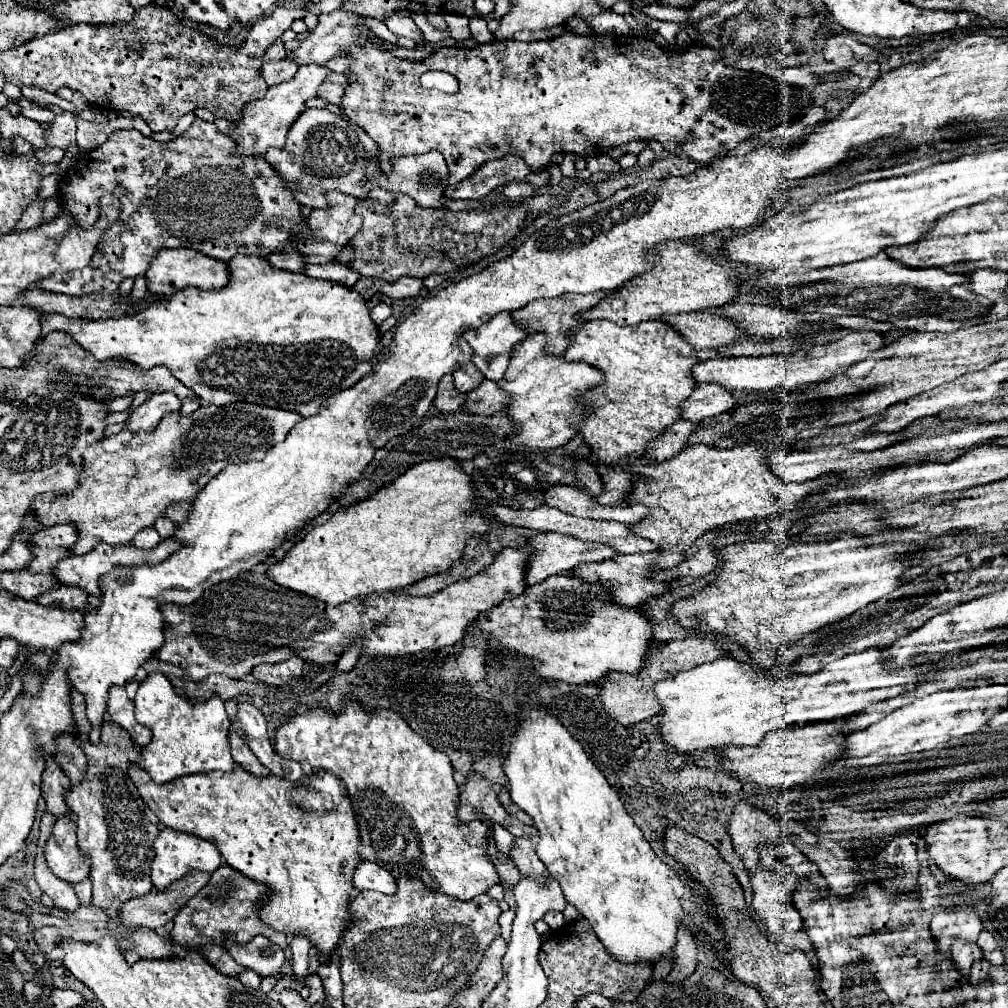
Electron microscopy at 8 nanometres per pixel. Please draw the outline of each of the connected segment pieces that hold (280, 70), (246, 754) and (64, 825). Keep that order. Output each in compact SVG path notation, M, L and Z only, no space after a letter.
M290 58L286 60L278 60L278 62L266 62L262 68L260 68L260 76L264 78L264 82L268 86L276 86L280 82L286 82L290 80L294 74L296 74L298 66L296 62L292 62Z
M230 732L230 748L232 748L232 756L234 756L236 764L242 766L246 772L250 772L254 776L268 776L270 774L270 770L256 760L256 756L248 748L248 744L240 736L236 736L236 732Z
M74 814L56 820L52 836L44 844L44 860L54 876L68 884L88 878L88 862L84 862L86 856L80 852L76 842Z

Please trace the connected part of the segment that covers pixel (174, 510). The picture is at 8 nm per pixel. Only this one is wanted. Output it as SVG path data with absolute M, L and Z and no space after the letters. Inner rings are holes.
M180 502L180 504L172 504L170 508L166 508L164 516L170 518L172 522L182 522L186 518L188 510L190 510L190 502Z

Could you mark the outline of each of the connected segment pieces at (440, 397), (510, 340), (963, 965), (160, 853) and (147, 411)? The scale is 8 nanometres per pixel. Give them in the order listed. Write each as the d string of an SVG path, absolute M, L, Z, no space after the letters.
M444 376L438 384L438 392L436 392L436 400L434 400L434 406L440 414L452 414L452 412L458 412L460 406L464 404L464 394L458 394L454 390L454 384L452 384L452 376Z
M500 312L492 320L488 320L488 324L482 324L476 330L464 332L464 340L472 346L472 362L476 364L478 372L486 380L500 380L504 376L506 366L508 366L508 360L510 360L510 350L522 338L526 338L526 332L522 328L516 328L516 324L510 318L510 312Z
M956 940L952 944L952 960L954 960L958 970L964 970L962 976L970 976L972 964L982 960L982 952L980 952L980 948L976 944L966 944L966 942Z
M164 828L160 832L160 836L156 838L156 844L154 844L154 852L156 852L156 856L154 856L154 862L152 862L152 884L154 884L156 890L168 888L172 882L184 878L190 870L214 872L222 864L222 856L214 848L214 844L210 844L208 840L196 838L192 834L172 830L172 828Z
M172 392L164 394L154 394L150 400L146 400L142 406L138 406L126 420L126 430L130 432L152 432L160 420L170 414L180 410L180 400Z

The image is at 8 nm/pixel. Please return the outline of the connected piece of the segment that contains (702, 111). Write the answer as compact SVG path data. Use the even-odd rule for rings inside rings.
M564 32L558 38L552 40L536 40L536 42L518 42L518 40L494 40L490 44L478 44L474 48L464 48L464 46L444 46L438 48L436 52L432 52L428 58L412 62L412 60L400 60L396 56L392 56L390 52L380 52L380 48L372 48L372 44L368 44L368 48L352 48L352 52L340 52L340 56L348 56L350 58L350 68L346 70L348 74L348 86L344 90L340 108L342 114L348 122L360 126L370 138L376 140L378 150L380 150L380 170L388 172L388 168L392 168L392 164L388 164L390 158L394 156L412 156L412 154L426 154L428 150L438 150L446 164L448 164L448 180L444 180L446 186L458 184L464 178L468 178L474 170L478 170L480 166L484 166L488 160L500 160L508 154L520 156L528 168L532 170L540 170L546 168L550 162L550 156L554 152L568 152L568 154L578 154L578 156L592 156L598 152L604 152L612 146L620 146L626 144L630 140L658 140L664 144L664 148L670 154L676 156L686 156L694 162L704 162L710 164L718 154L728 154L730 150L734 150L740 142L756 136L762 130L772 130L776 126L784 126L794 118L800 118L802 112L810 106L812 102L812 94L806 92L804 88L794 88L794 86L784 86L780 82L776 82L774 78L756 74L756 72L744 72L744 70L734 70L728 68L722 62L722 56L718 50L714 48L706 48L700 44L690 44L688 50L682 52L666 52L662 50L656 42L646 40L646 38L634 38L634 40L626 40L622 44L614 42L614 40L604 40L604 42L596 42L596 38L592 36L580 36L574 32ZM428 70L440 70L440 72L448 72L452 76L458 78L460 90L456 94L440 94L440 92L424 92L422 84L420 84L420 76Z

